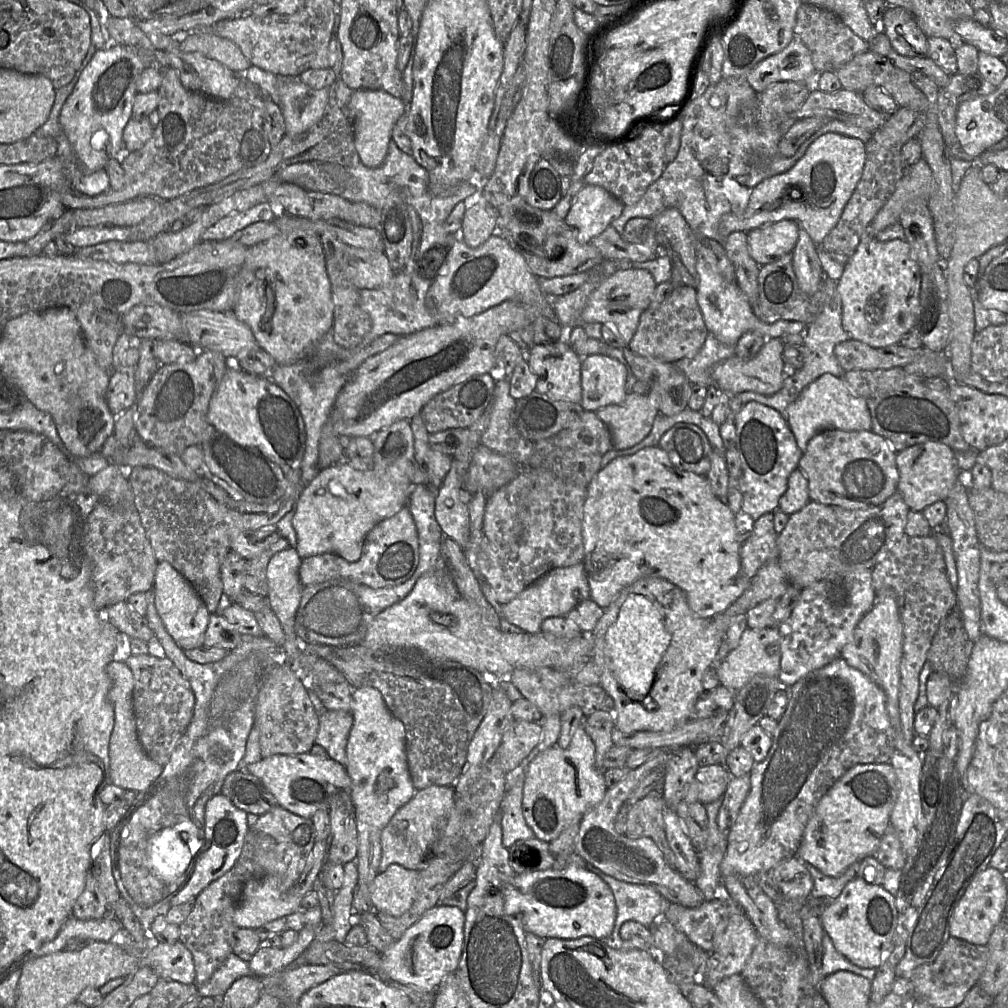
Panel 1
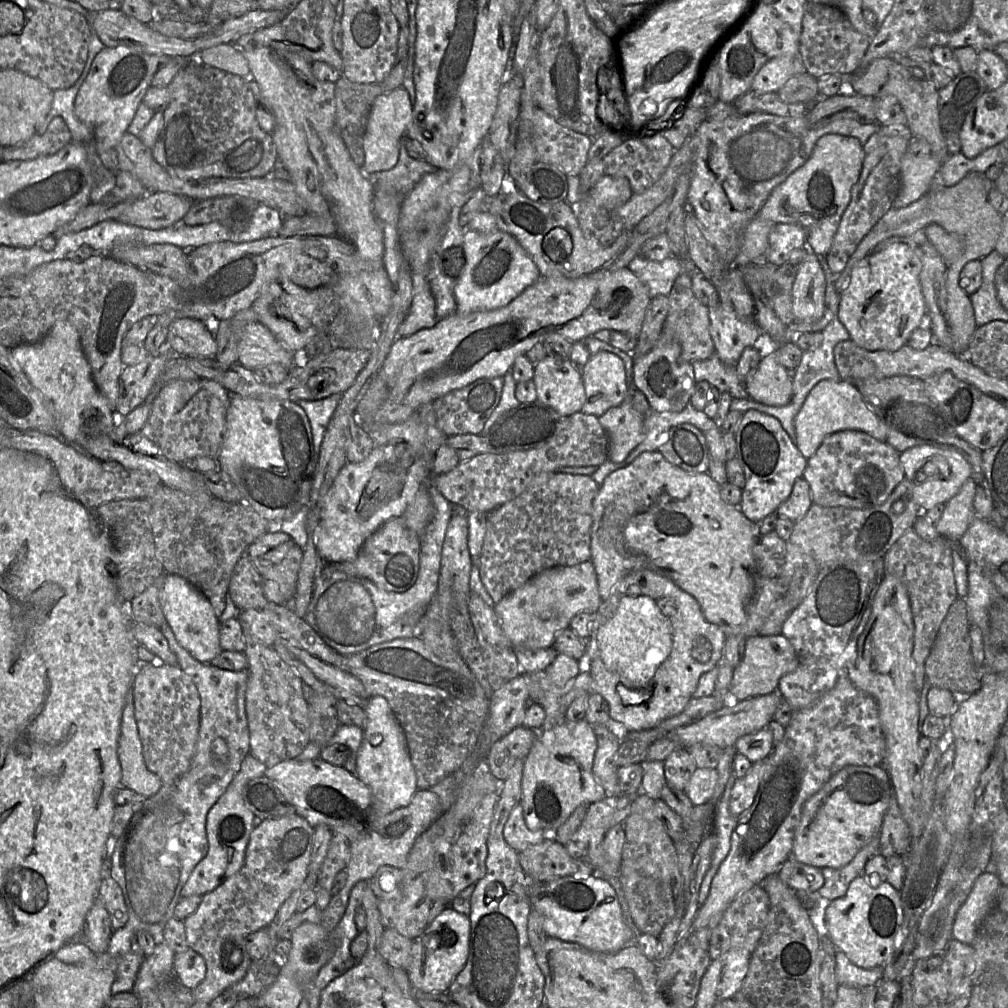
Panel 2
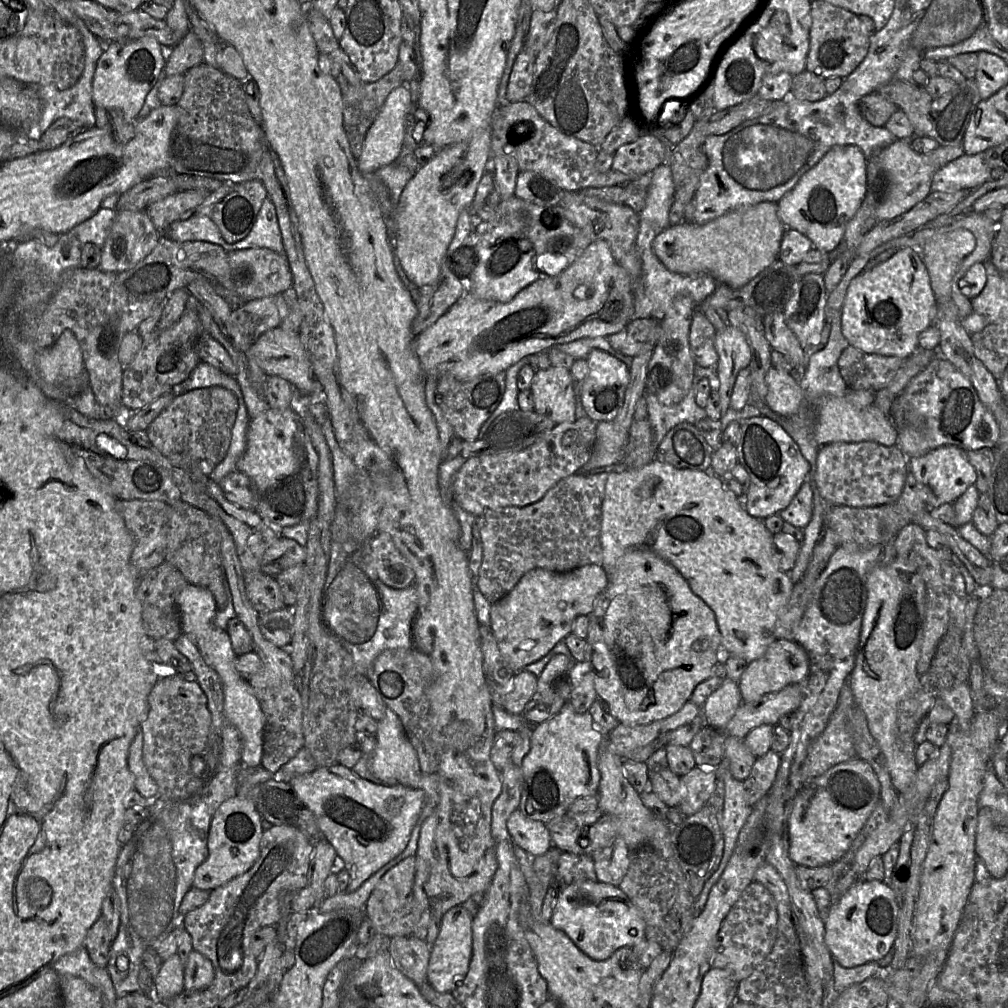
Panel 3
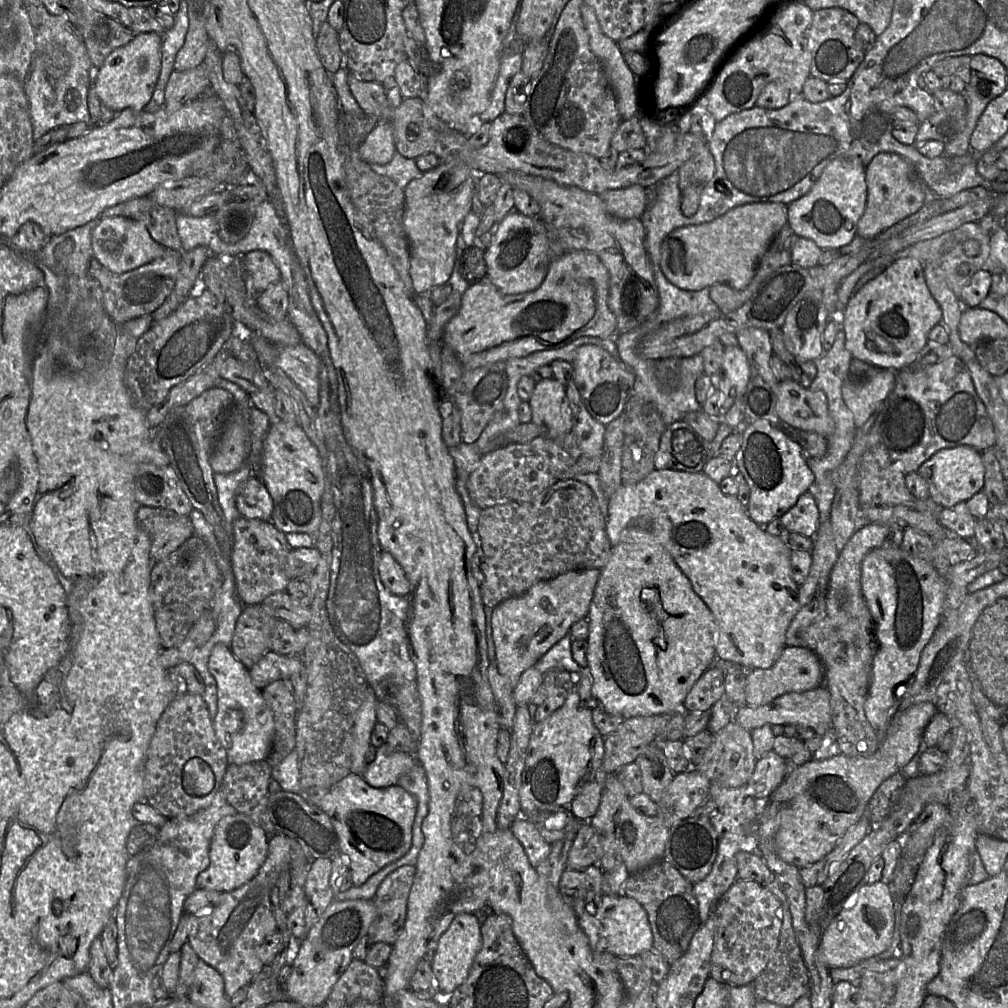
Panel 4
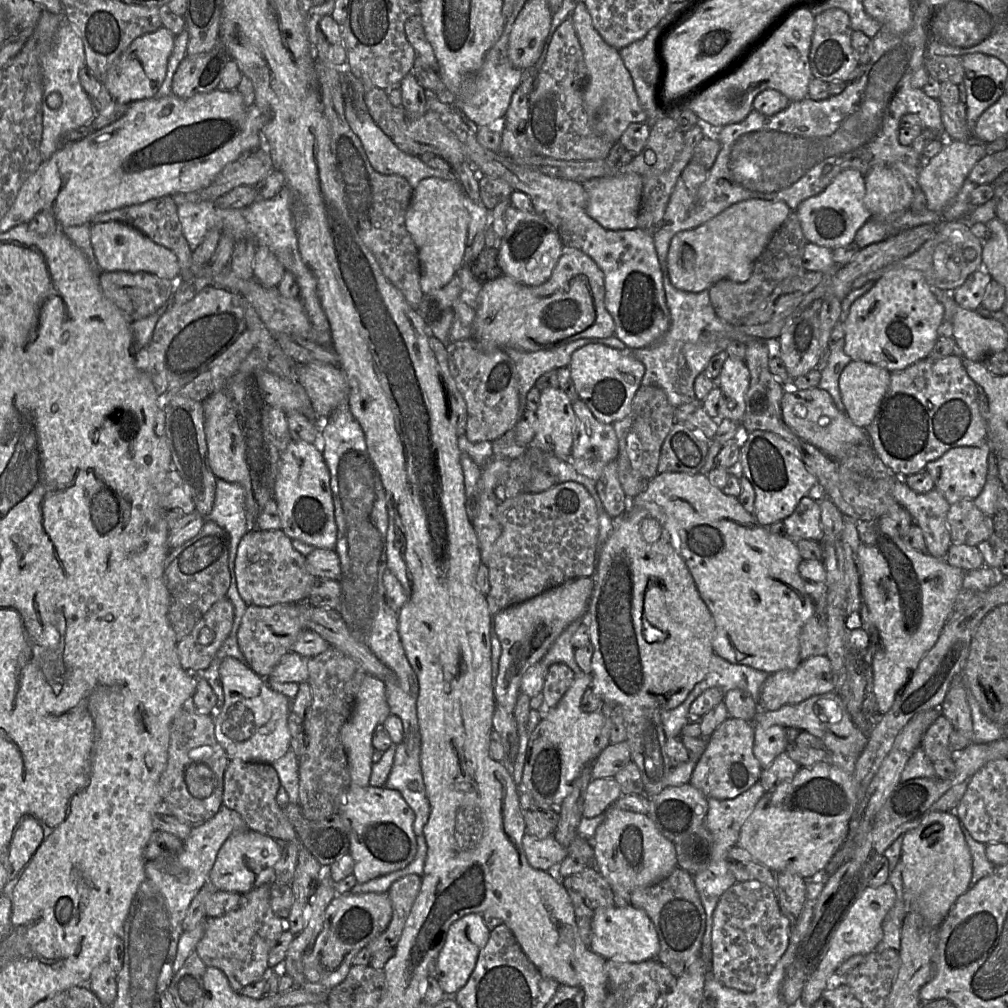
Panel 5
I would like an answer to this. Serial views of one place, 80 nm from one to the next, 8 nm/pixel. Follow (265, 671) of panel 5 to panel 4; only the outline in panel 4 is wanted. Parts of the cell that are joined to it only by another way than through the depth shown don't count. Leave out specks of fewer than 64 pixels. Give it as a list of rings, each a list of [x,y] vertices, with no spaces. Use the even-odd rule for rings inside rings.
[[[261,604],[246,605],[237,619],[231,642],[235,657],[248,669],[271,651],[271,633],[278,618]]]

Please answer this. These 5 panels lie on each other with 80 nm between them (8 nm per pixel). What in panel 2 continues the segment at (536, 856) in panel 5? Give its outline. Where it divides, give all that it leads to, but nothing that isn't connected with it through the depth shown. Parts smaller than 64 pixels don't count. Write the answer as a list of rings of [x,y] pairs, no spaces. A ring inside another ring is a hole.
[[[521,802],[513,808],[504,826],[506,842],[518,852],[530,845],[539,844],[544,839],[556,841],[556,835],[557,830],[533,831],[529,829],[524,819]]]

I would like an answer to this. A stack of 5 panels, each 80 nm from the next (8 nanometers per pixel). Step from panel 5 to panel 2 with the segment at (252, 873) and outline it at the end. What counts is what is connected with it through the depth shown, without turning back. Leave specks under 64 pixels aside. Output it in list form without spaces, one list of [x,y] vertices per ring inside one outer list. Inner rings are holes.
[[[248,753],[227,791],[209,810],[206,823],[208,851],[191,872],[181,890],[181,898],[192,895],[203,896],[213,891],[243,866],[246,849],[256,826],[256,816],[244,804],[242,789],[249,780],[264,776],[266,769],[267,767],[261,761]]]

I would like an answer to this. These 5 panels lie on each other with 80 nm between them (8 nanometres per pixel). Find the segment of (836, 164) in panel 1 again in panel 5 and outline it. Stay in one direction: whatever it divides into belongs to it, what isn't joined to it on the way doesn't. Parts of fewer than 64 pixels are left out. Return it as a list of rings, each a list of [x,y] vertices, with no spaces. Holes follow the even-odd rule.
[[[850,168],[840,172],[823,192],[801,202],[794,212],[808,242],[831,250],[852,243],[857,231],[871,218],[865,196],[864,175]]]

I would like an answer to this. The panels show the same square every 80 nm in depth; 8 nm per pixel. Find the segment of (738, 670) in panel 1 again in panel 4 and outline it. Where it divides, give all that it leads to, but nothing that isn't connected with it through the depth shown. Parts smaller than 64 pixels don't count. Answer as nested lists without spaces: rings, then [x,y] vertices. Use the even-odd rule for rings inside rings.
[[[786,646],[776,661],[768,669],[748,669],[746,682],[747,704],[759,707],[792,692],[805,692],[818,688],[824,678],[823,664],[818,656],[807,647]]]

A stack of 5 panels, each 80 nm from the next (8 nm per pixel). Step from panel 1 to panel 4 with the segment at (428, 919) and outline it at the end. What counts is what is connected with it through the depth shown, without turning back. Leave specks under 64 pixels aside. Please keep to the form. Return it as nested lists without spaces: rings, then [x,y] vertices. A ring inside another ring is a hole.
[[[474,913],[456,915],[440,937],[432,960],[432,972],[442,998],[449,997],[457,987],[465,982],[481,944],[481,922],[477,916]]]

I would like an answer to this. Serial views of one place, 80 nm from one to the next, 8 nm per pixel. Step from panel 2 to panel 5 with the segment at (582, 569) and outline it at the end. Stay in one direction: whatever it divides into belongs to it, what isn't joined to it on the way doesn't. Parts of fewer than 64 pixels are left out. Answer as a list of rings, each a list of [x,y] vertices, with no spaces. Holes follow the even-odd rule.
[[[593,577],[571,579],[493,616],[492,627],[501,643],[499,672],[494,683],[497,705],[514,713],[524,673],[543,658],[571,622],[586,614],[593,588]]]

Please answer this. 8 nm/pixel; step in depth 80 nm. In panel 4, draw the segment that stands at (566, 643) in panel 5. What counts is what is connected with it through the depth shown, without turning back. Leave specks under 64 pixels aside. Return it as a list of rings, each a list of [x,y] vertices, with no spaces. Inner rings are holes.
[[[568,633],[537,661],[535,668],[543,674],[549,670],[561,669],[573,677],[577,676],[582,668],[572,658],[571,643],[572,638]]]

